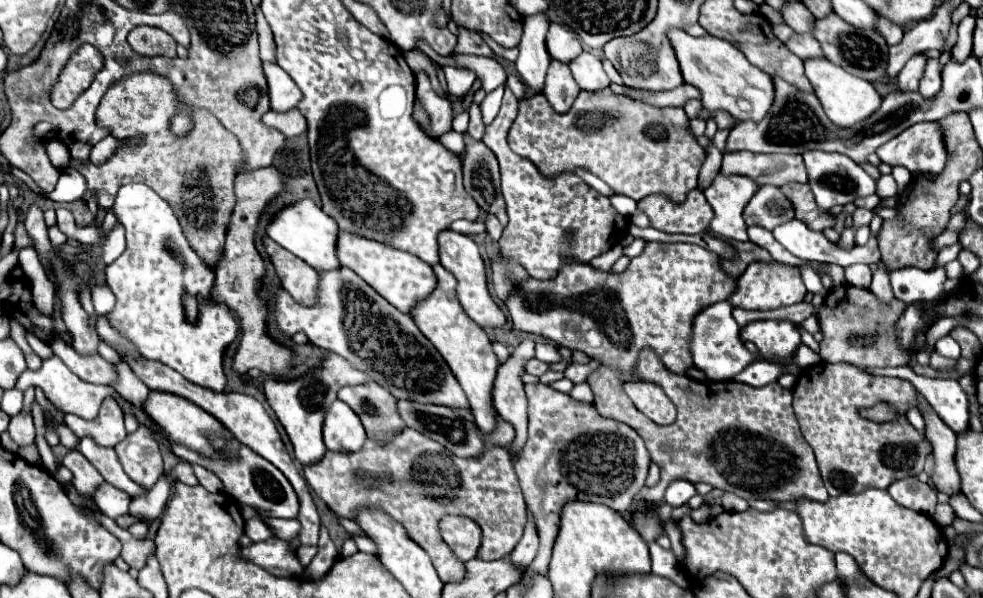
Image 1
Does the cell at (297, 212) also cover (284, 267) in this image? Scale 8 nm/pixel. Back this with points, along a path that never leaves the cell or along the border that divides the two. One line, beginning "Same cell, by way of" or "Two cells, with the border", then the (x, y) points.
Two cells, with the border (267, 235), (279, 244), (280, 247), (285, 248), (291, 254), (295, 254), (297, 258), (304, 260), (309, 266), (318, 271)

